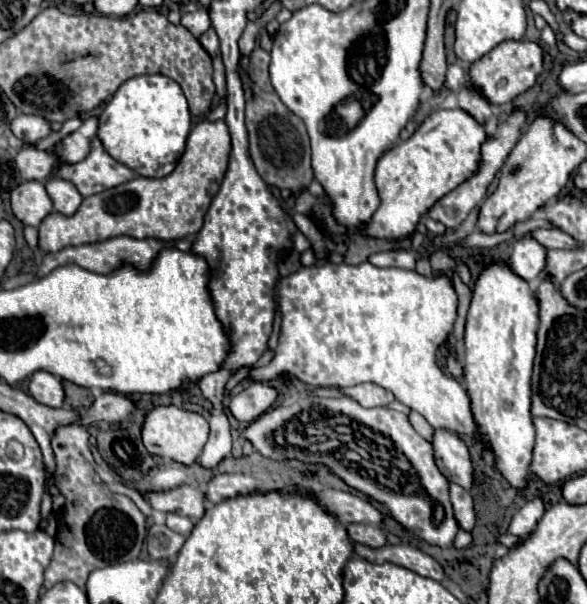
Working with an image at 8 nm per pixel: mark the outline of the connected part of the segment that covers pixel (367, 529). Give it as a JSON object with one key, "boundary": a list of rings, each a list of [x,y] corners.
{"boundary":[[[347,524],[347,534],[353,542],[361,542],[371,548],[381,548],[385,544],[383,530],[373,524]]]}

